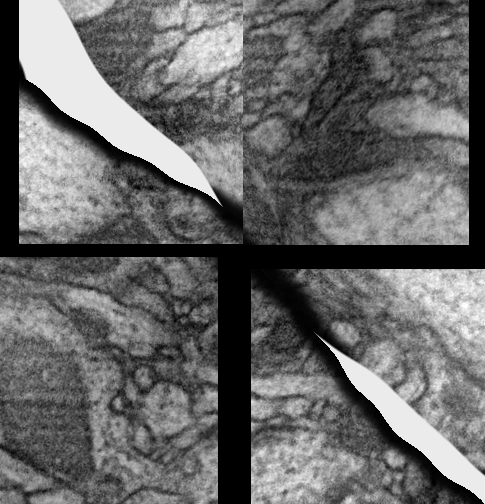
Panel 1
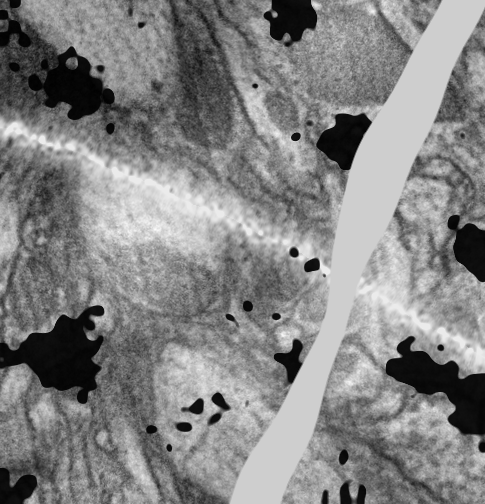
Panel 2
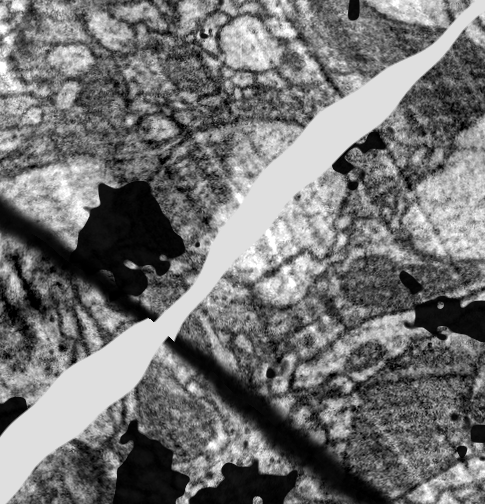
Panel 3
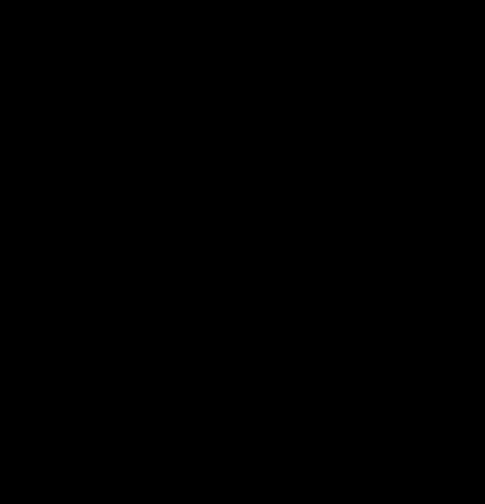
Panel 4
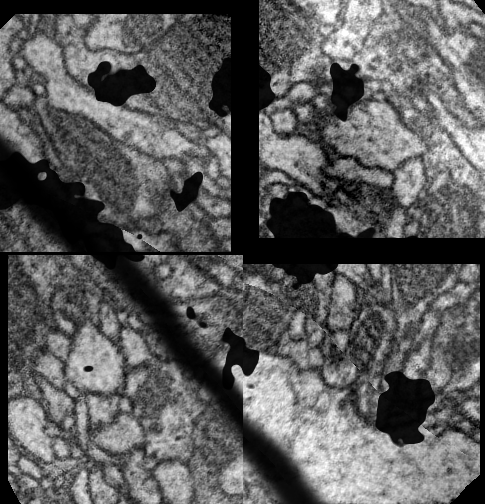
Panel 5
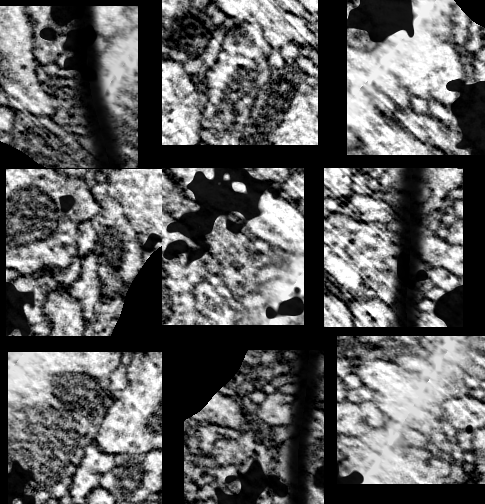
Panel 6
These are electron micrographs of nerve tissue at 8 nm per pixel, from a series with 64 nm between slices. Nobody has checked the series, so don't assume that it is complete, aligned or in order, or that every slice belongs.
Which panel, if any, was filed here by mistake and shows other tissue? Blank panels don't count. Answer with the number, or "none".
6

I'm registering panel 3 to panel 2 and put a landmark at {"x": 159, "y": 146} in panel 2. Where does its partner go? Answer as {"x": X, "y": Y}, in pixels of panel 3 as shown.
{"x": 352, "y": 230}

